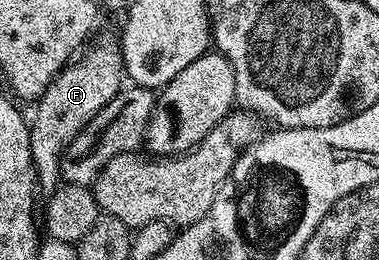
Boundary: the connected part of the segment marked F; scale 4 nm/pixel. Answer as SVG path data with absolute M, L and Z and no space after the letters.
M96 35L82 49L78 58L72 59L66 68L63 68L55 75L53 82L45 90L45 94L40 96L34 105L34 108L36 107L35 117L32 115L29 120L29 150L33 154L35 179L40 189L47 188L46 190L51 190L60 183L59 159L63 157L64 150L71 145L73 138L77 138L77 134L81 129L119 93L120 88L124 87L123 45L116 37L114 40L111 36L103 35Z

